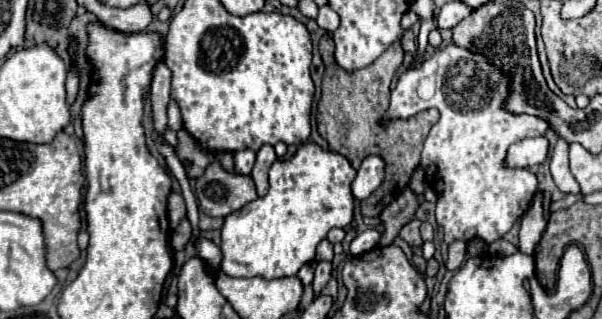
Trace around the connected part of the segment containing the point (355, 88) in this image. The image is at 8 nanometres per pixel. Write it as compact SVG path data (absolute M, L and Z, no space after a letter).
M325 34L319 40L319 52L325 62L325 74L321 84L321 100L317 108L317 130L319 134L329 142L329 150L343 154L349 158L353 168L359 168L365 156L377 154L387 164L387 176L385 182L373 196L361 202L363 216L379 216L381 210L391 204L401 190L409 184L411 174L421 164L421 146L425 140L425 134L429 132L429 126L437 122L439 112L437 110L425 110L419 116L407 118L407 120L387 120L383 124L383 118L387 114L387 90L393 80L393 74L403 62L403 48L399 42L389 46L373 66L367 66L365 70L357 72L345 72L337 68L333 62L333 40L329 34Z

